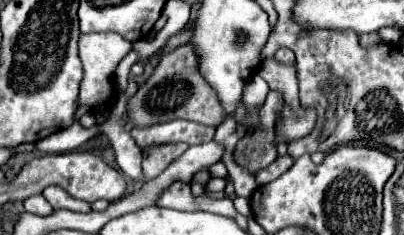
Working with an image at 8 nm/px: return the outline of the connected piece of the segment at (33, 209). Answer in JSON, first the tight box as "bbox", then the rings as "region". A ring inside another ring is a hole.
{"bbox":[24,195,54,215],"region":[[[32,195],[24,201],[24,209],[30,213],[38,213],[38,215],[50,215],[54,209],[52,205],[42,197],[42,195]]]}

